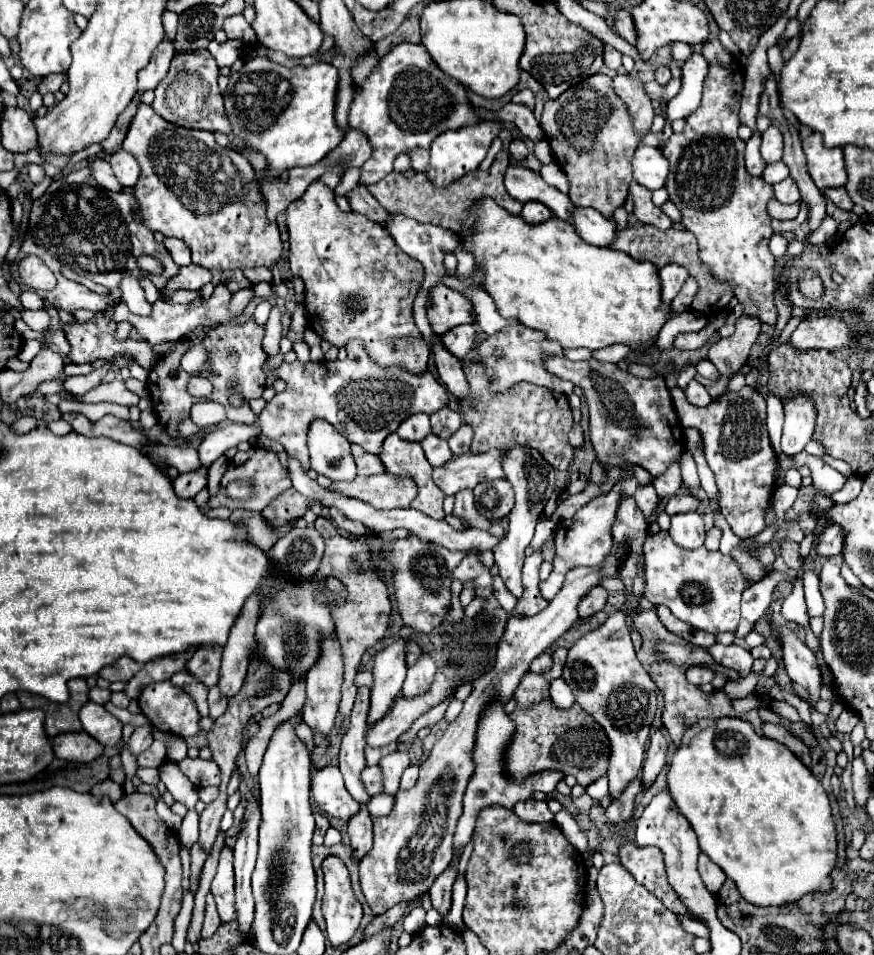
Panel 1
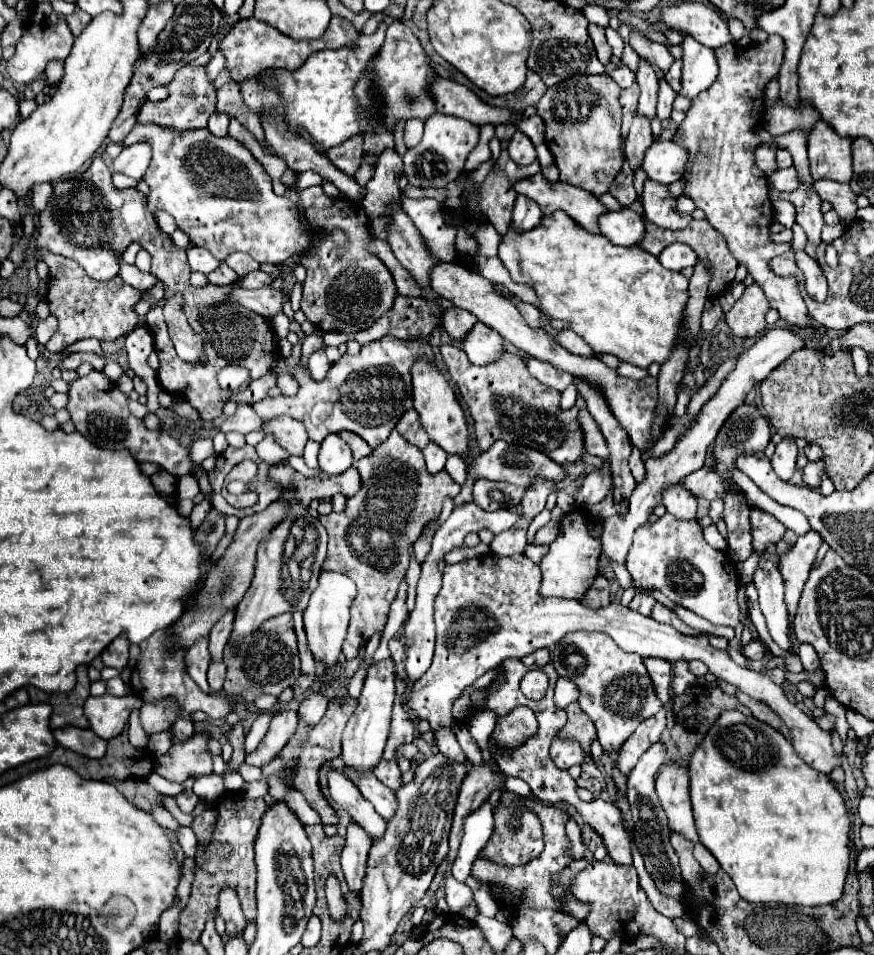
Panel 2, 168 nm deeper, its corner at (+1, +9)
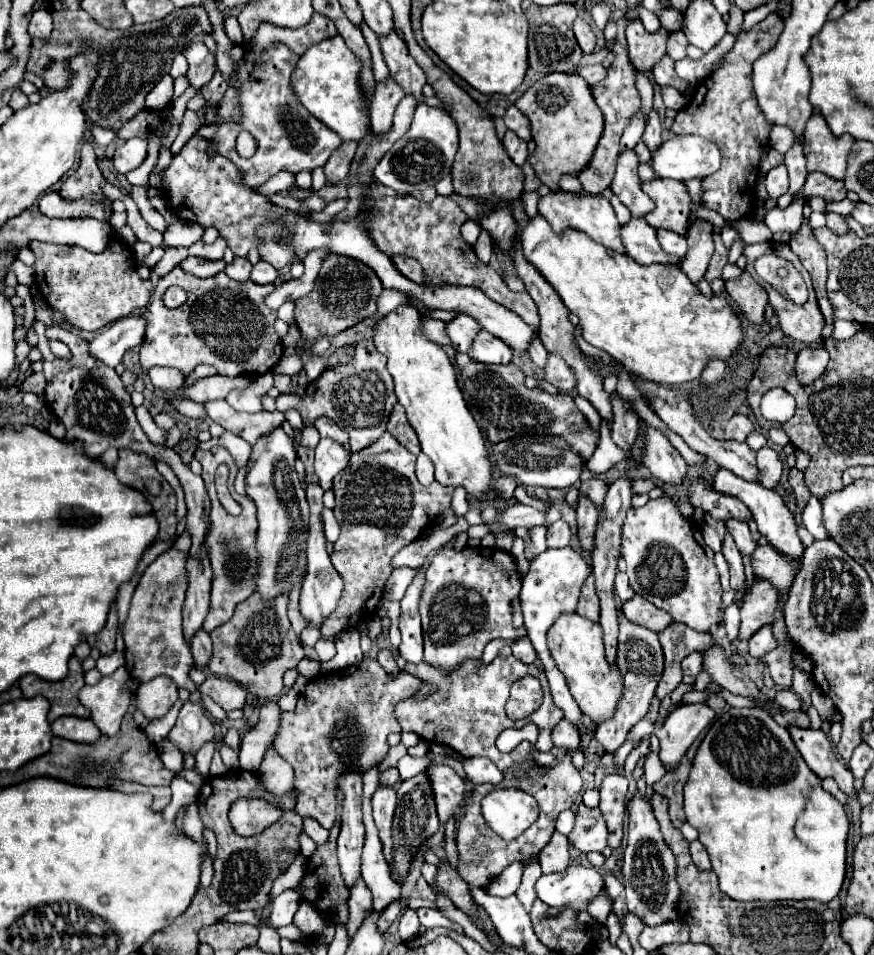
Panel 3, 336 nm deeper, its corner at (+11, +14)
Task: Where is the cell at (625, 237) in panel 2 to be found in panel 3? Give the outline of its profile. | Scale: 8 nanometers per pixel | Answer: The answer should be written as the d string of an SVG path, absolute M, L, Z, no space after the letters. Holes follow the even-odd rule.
M632 218L626 226L622 226L622 242L638 264L680 264L682 258L674 254L666 254L660 248L656 238L656 230L642 218Z

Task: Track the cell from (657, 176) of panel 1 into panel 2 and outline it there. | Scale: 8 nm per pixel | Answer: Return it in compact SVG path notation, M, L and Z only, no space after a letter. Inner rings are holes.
M654 141L644 155L642 169L650 179L668 185L672 181L678 181L680 173L684 173L686 157L688 153L680 145L672 141Z

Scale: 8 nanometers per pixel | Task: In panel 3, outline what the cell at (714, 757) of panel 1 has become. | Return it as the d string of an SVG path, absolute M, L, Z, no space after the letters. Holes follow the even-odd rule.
M730 708L726 714L722 714L710 728L706 738L702 740L696 756L694 756L694 764L690 770L690 778L684 786L684 812L686 812L686 820L700 832L700 842L706 846L710 860L712 860L712 870L716 872L718 880L720 880L720 890L730 896L732 900L740 900L740 902L750 902L750 900L818 900L828 904L830 900L834 900L842 888L842 882L846 878L846 834L850 828L850 820L846 816L844 806L832 796L828 794L822 786L818 776L814 776L814 772L810 772L808 764L802 760L798 748L794 746L790 732L776 724L772 720L772 716L762 710L762 708Z

